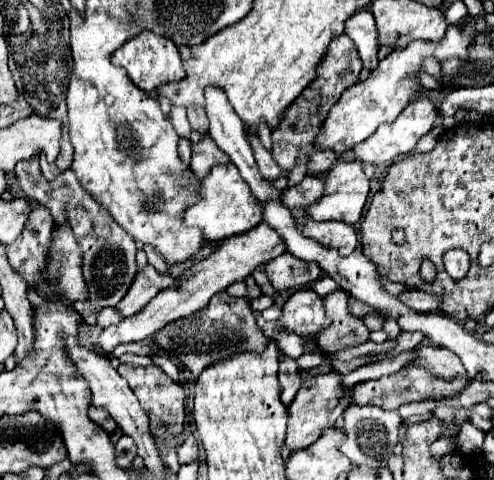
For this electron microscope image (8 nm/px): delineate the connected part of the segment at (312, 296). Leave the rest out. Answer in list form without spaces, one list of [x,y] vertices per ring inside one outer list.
[[[313,289],[295,291],[281,309],[281,317],[277,319],[277,329],[287,333],[315,333],[325,327],[329,317],[325,315],[325,307],[321,297]]]

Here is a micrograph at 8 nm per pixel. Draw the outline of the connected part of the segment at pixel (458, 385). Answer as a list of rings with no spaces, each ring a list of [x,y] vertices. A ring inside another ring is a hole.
[[[411,365],[405,369],[405,375],[399,371],[399,373],[393,373],[393,375],[387,375],[387,377],[381,377],[381,379],[375,379],[375,381],[365,381],[361,385],[357,385],[353,389],[353,403],[357,405],[377,405],[385,411],[393,411],[397,409],[399,405],[405,405],[405,403],[413,403],[413,401],[425,401],[425,399],[437,399],[437,397],[443,397],[443,395],[453,395],[457,391],[463,391],[467,385],[465,381],[461,379],[439,379],[423,369],[423,367],[417,367],[417,365]]]

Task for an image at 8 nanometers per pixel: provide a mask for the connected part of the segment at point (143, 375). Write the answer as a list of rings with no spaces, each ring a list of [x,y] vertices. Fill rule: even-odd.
[[[119,365],[117,367],[119,375],[127,379],[129,387],[133,389],[133,393],[139,397],[141,407],[147,411],[151,425],[155,427],[157,433],[161,435],[179,434],[185,422],[185,394],[179,382],[169,379],[159,367],[155,365],[147,365],[147,367],[137,367],[137,365]],[[163,425],[167,427],[167,431],[163,429]]]

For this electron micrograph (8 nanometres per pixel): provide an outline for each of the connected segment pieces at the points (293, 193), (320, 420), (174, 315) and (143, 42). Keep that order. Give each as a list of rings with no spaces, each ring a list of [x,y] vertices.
[[[307,175],[301,183],[297,183],[297,185],[293,185],[293,187],[289,187],[283,195],[281,195],[281,199],[285,199],[285,207],[307,207],[307,205],[311,205],[311,203],[315,203],[315,201],[319,201],[321,199],[321,195],[323,195],[323,179],[321,177],[311,177],[311,175]]]
[[[333,367],[331,373],[317,375],[317,379],[313,379],[313,387],[299,389],[295,401],[289,407],[289,427],[285,443],[291,447],[291,451],[309,447],[319,439],[323,427],[335,423],[337,413],[341,413],[341,409],[349,405],[349,391],[349,387],[341,387],[341,373],[337,373]]]
[[[261,221],[257,227],[253,227],[253,231],[247,231],[245,235],[235,235],[235,237],[229,237],[229,239],[221,241],[207,259],[195,261],[179,277],[181,287],[169,287],[165,291],[159,291],[133,317],[127,317],[127,319],[119,321],[117,325],[111,325],[111,327],[103,329],[101,335],[99,335],[99,347],[105,349],[105,351],[113,351],[119,343],[131,343],[131,341],[147,339],[149,335],[153,335],[155,331],[159,331],[167,323],[171,323],[175,319],[181,319],[181,317],[189,317],[191,313],[203,309],[215,293],[225,291],[235,281],[243,281],[259,265],[267,263],[269,259],[279,257],[281,253],[285,253],[285,243],[281,243],[281,237],[277,235],[277,231],[273,231],[273,227],[269,227],[265,221]]]
[[[141,31],[127,43],[123,43],[115,53],[113,53],[113,63],[123,67],[129,75],[129,79],[143,91],[153,93],[157,91],[163,83],[169,81],[181,81],[185,77],[183,65],[181,65],[181,55],[171,39],[165,39],[161,35],[155,35],[153,31]]]

